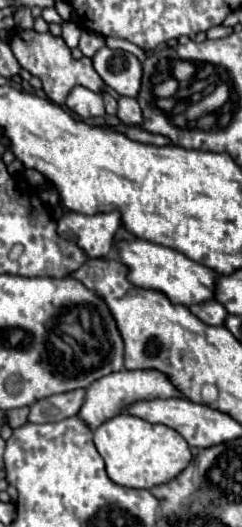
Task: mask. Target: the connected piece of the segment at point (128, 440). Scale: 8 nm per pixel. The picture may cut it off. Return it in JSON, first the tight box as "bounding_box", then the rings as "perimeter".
{"bounding_box":[93,414,193,488],"perimeter":[[[121,414],[103,422],[93,432],[93,440],[101,458],[105,460],[109,478],[127,488],[153,488],[165,484],[185,470],[193,458],[189,444],[181,434],[177,434],[177,430],[163,424],[145,422],[133,414]]]}

